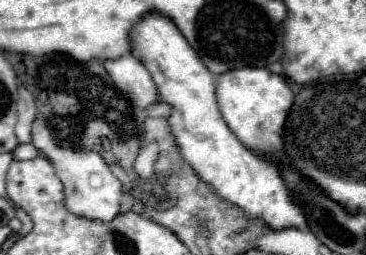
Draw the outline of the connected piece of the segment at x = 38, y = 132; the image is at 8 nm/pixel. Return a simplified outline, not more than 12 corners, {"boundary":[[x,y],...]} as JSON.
{"boundary":[[41,118],[33,146],[87,220],[119,214],[123,184],[99,152],[55,144]]}

